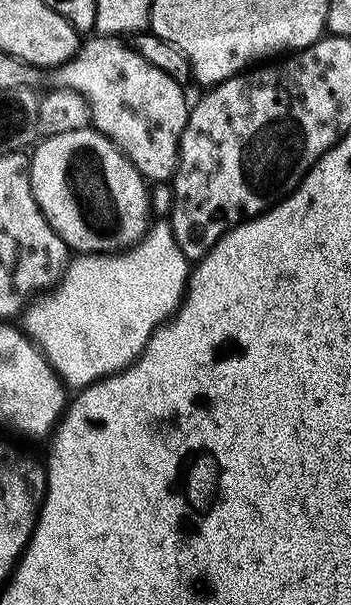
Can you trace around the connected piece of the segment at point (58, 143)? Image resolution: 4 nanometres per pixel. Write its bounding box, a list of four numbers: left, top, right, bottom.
[29,126,152,255]

